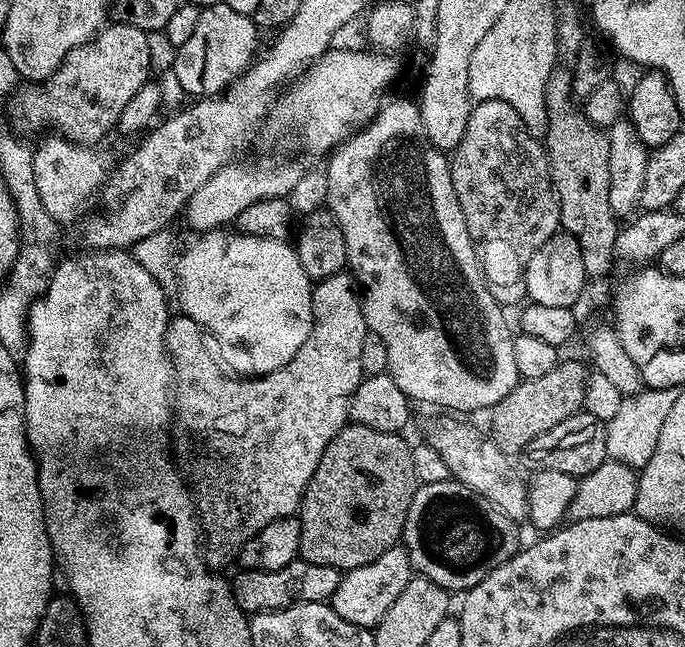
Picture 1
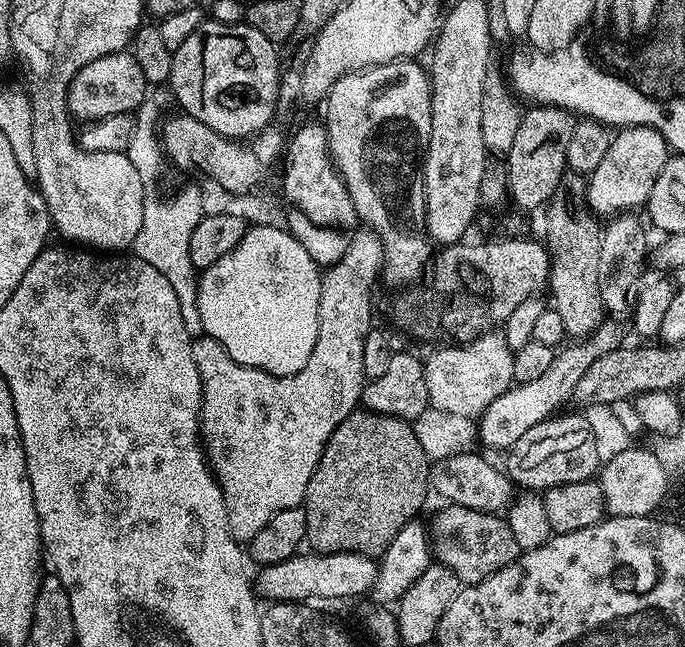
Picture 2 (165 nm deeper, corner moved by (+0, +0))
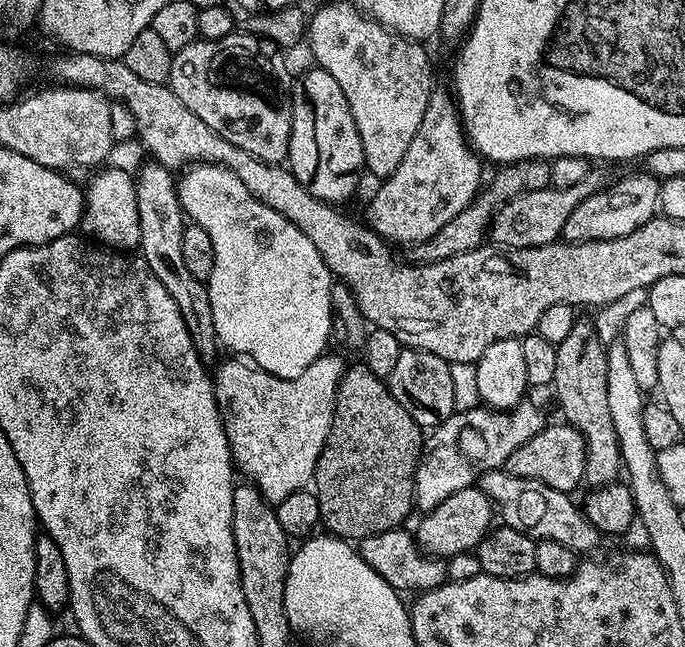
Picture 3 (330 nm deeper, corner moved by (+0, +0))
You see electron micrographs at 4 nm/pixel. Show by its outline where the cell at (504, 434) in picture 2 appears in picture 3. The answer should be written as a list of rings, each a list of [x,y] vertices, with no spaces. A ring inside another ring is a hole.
[[[521,402],[507,410],[493,410],[487,406],[477,406],[467,409],[465,412],[455,411],[446,422],[431,429],[426,436],[426,447],[421,455],[420,463],[416,466],[416,477],[414,478],[414,504],[421,513],[429,512],[434,506],[438,506],[450,494],[458,494],[458,490],[466,490],[473,487],[493,468],[504,468],[508,463],[510,454],[522,446],[522,442],[530,442],[534,434],[538,434],[546,427],[546,419],[529,402]]]

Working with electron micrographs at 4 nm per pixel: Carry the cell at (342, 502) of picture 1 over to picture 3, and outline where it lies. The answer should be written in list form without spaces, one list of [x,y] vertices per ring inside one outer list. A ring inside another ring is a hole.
[[[357,362],[356,365],[345,367],[344,375],[340,377],[340,385],[336,388],[336,405],[332,415],[332,425],[328,431],[326,442],[322,446],[322,454],[316,463],[316,475],[314,477],[314,491],[318,498],[318,510],[320,511],[320,522],[325,533],[339,536],[341,540],[359,542],[366,539],[370,534],[382,534],[391,528],[401,527],[411,512],[414,512],[414,478],[416,477],[416,466],[420,463],[421,455],[426,447],[426,436],[419,424],[406,414],[403,406],[392,397],[392,391],[388,389],[387,383],[381,377],[375,376],[369,370],[368,365]]]

